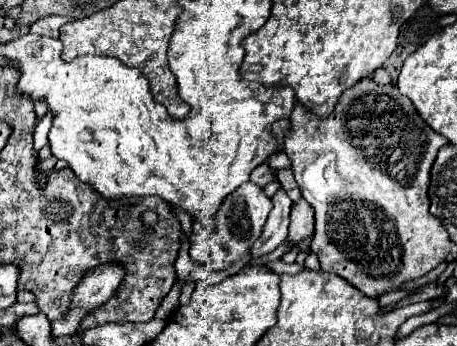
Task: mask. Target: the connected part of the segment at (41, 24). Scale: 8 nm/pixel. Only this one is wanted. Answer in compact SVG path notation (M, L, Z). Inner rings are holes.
M45 16L35 20L29 26L31 34L39 34L39 36L51 36L51 38L59 38L59 28L67 22L65 16Z

